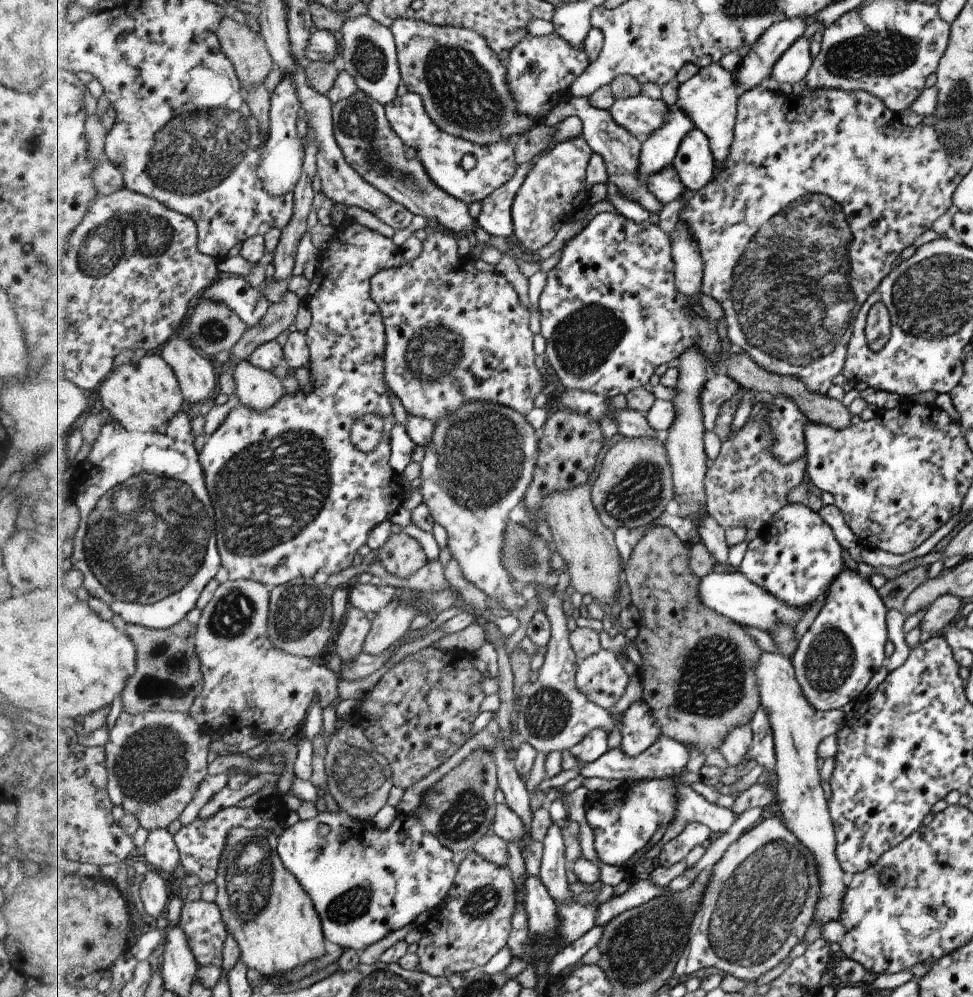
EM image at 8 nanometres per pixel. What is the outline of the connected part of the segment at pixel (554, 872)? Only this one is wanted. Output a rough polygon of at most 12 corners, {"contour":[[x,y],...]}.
{"contour":[[562,822],[543,840],[540,878],[554,900],[571,900]]}

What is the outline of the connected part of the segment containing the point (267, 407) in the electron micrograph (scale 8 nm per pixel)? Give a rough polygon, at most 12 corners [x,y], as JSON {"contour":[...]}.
{"contour":[[250,361],[234,368],[240,404],[269,412],[285,394]]}

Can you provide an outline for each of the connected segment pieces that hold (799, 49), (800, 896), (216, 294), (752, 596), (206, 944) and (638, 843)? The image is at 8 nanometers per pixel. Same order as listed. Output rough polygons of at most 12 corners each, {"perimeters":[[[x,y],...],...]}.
{"perimeters":[[[799,38],[775,64],[771,78],[792,86],[814,64],[810,38]],[[771,818],[712,870],[672,978],[757,980],[821,898],[815,856]],[[220,276],[204,298],[229,306],[248,327],[272,304],[243,276]],[[739,570],[701,578],[699,600],[768,632],[797,628],[805,612]],[[186,900],[179,926],[199,965],[223,967],[216,902]],[[673,778],[592,793],[605,864],[626,868],[677,814]]]}

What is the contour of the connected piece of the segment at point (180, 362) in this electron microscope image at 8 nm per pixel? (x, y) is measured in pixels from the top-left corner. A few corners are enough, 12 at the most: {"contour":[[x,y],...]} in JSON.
{"contour":[[180,330],[162,348],[188,404],[209,402],[217,374]]}

